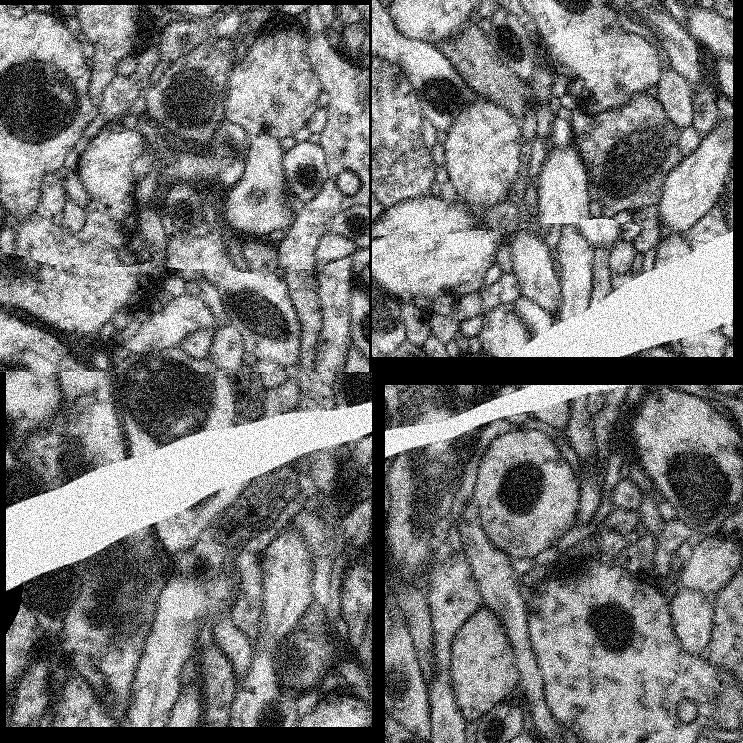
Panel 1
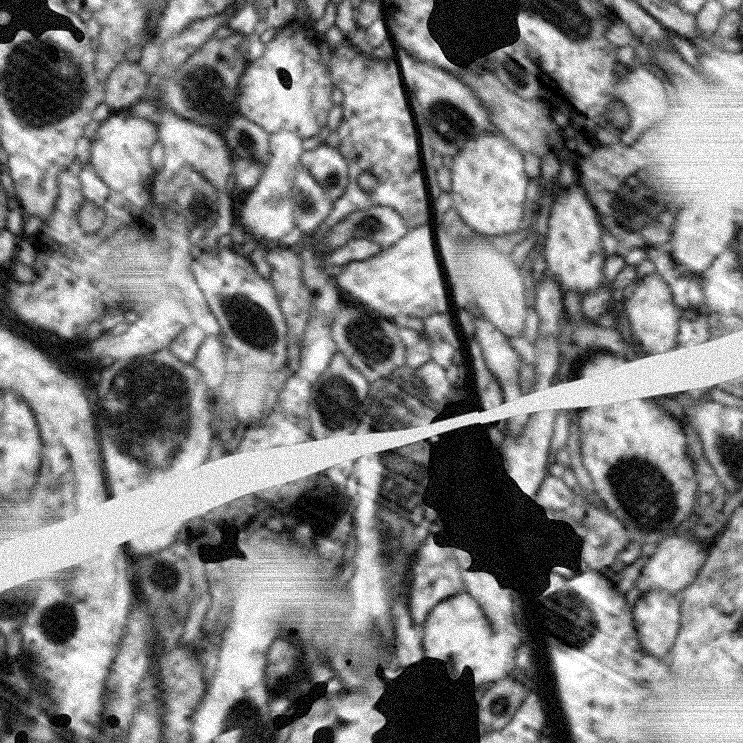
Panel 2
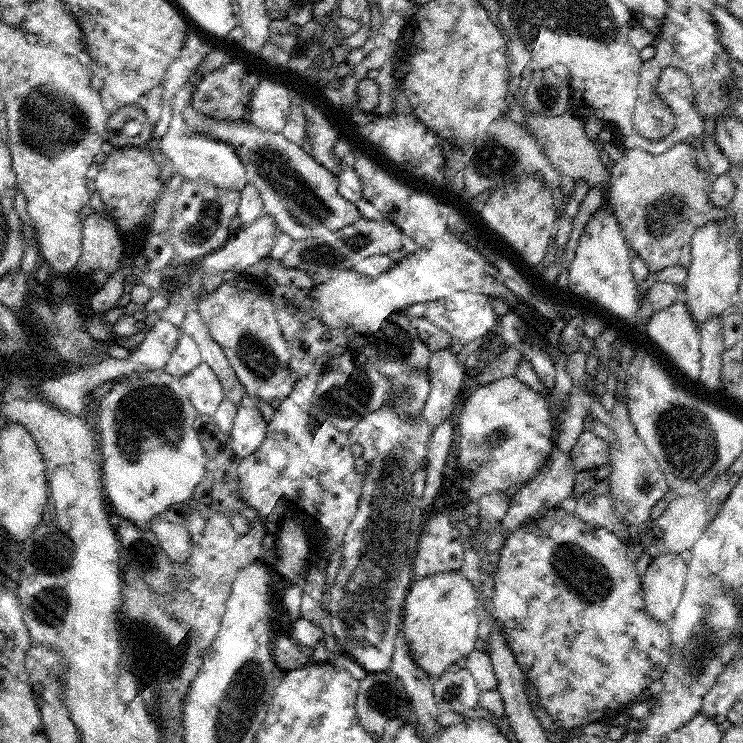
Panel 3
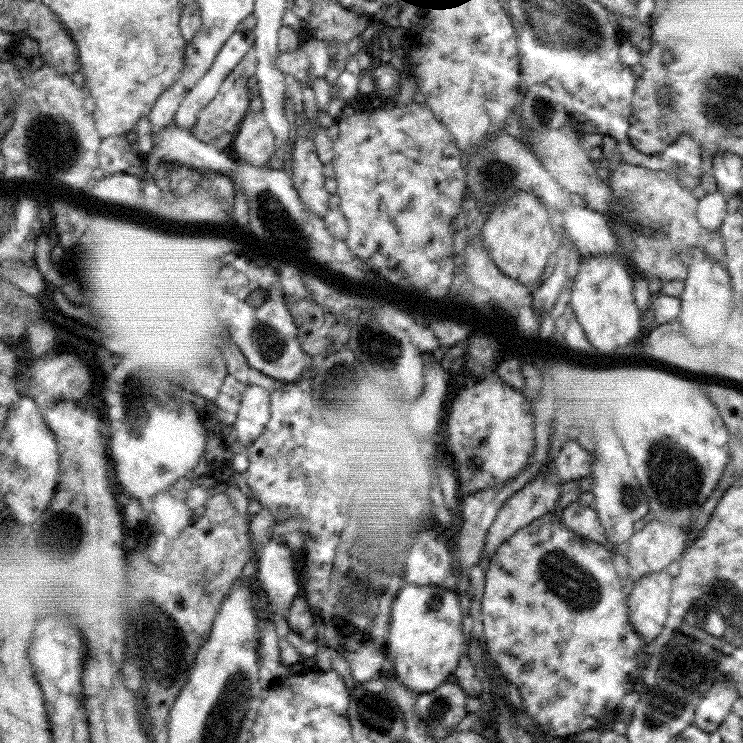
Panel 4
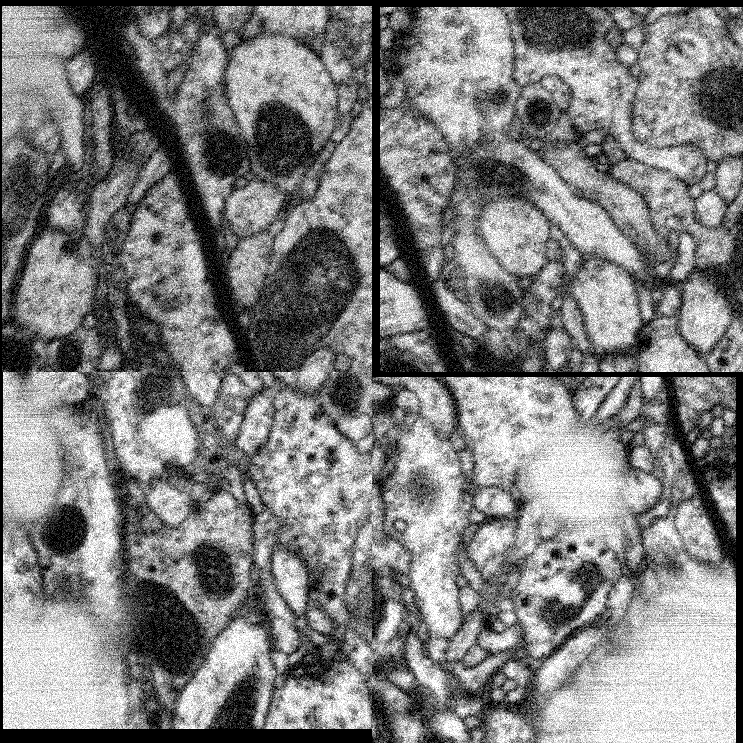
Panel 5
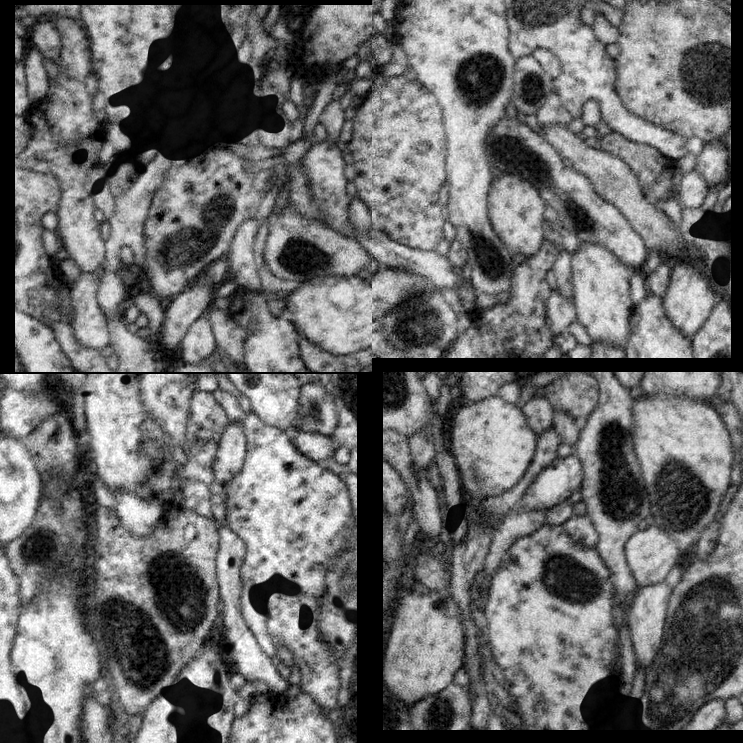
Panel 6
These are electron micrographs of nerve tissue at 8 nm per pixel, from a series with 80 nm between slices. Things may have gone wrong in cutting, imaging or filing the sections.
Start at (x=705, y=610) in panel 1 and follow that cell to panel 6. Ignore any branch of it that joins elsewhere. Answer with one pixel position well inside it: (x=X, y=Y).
(x=647, y=619)

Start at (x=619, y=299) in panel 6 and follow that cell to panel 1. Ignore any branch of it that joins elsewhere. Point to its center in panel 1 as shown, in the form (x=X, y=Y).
(x=564, y=192)

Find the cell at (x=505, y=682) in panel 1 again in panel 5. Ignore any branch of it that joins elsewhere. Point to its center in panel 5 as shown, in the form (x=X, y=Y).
(x=57, y=289)

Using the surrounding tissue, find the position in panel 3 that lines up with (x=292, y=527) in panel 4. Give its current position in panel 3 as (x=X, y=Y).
(x=299, y=524)

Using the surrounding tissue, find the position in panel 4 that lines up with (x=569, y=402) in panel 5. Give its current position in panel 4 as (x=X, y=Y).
(x=185, y=51)

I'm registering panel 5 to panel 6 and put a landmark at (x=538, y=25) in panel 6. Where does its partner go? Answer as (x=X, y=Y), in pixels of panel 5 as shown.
(x=545, y=51)

